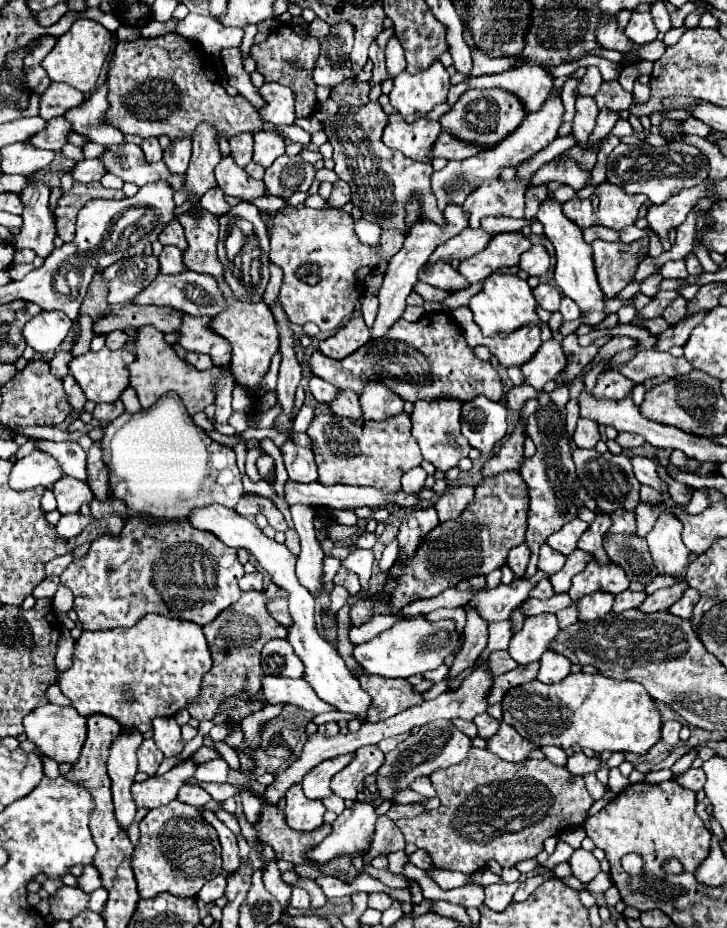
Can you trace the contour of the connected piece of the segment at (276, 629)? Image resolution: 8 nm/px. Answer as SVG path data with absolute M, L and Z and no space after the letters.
M263 591L241 593L239 601L227 607L227 611L223 611L223 615L215 619L215 623L209 623L207 627L203 627L203 631L205 631L205 637L211 649L213 667L203 675L199 697L191 703L191 707L187 707L191 717L197 721L213 719L225 695L251 699L261 689L263 645L271 639L287 635L287 629L281 623L277 623L267 611L267 599Z

